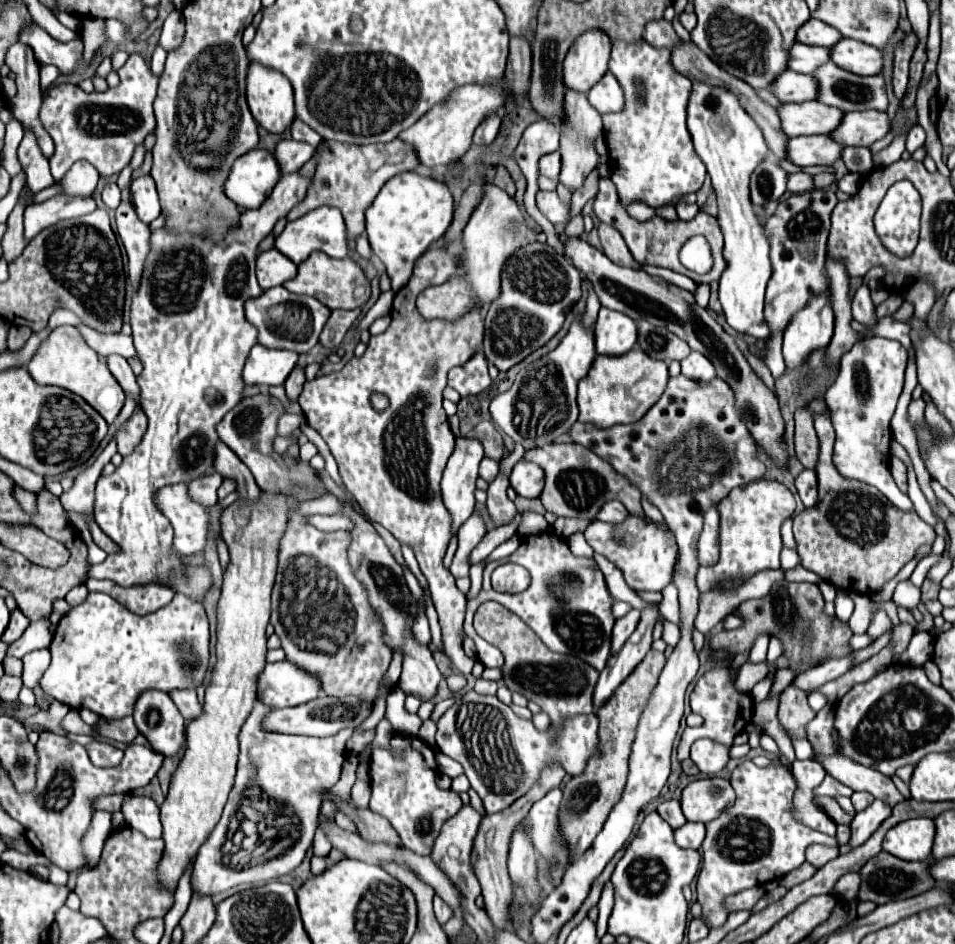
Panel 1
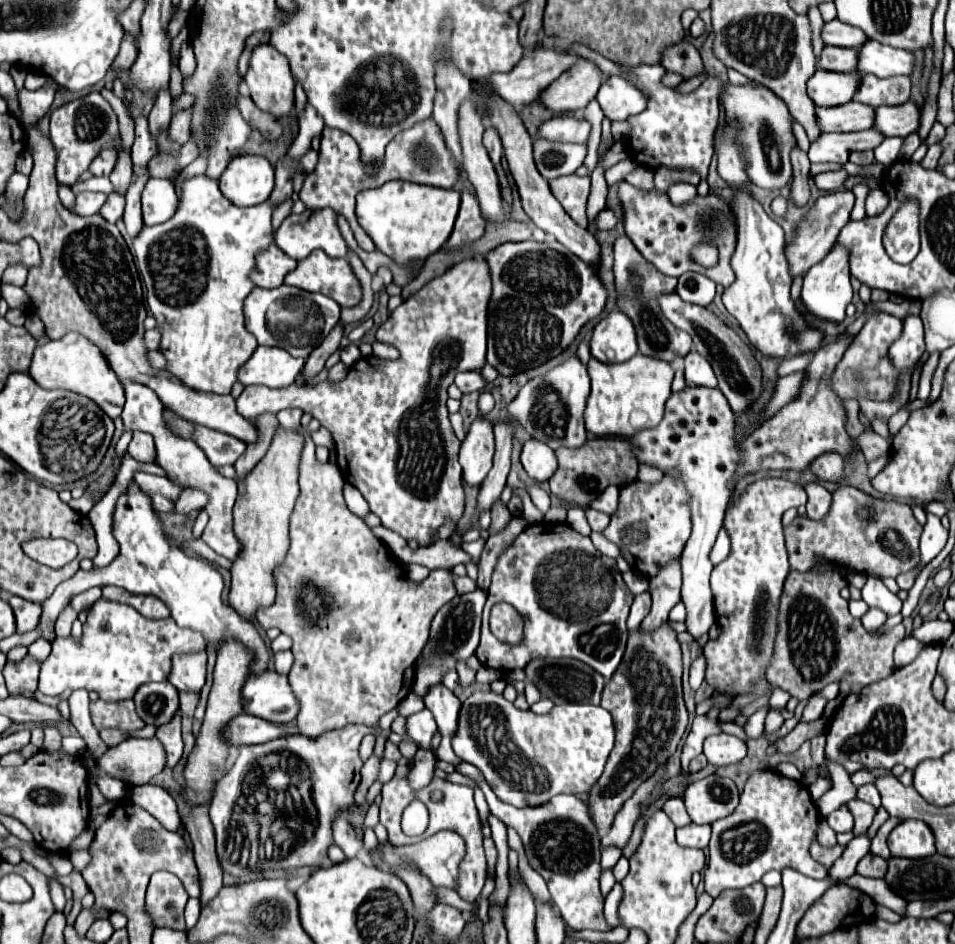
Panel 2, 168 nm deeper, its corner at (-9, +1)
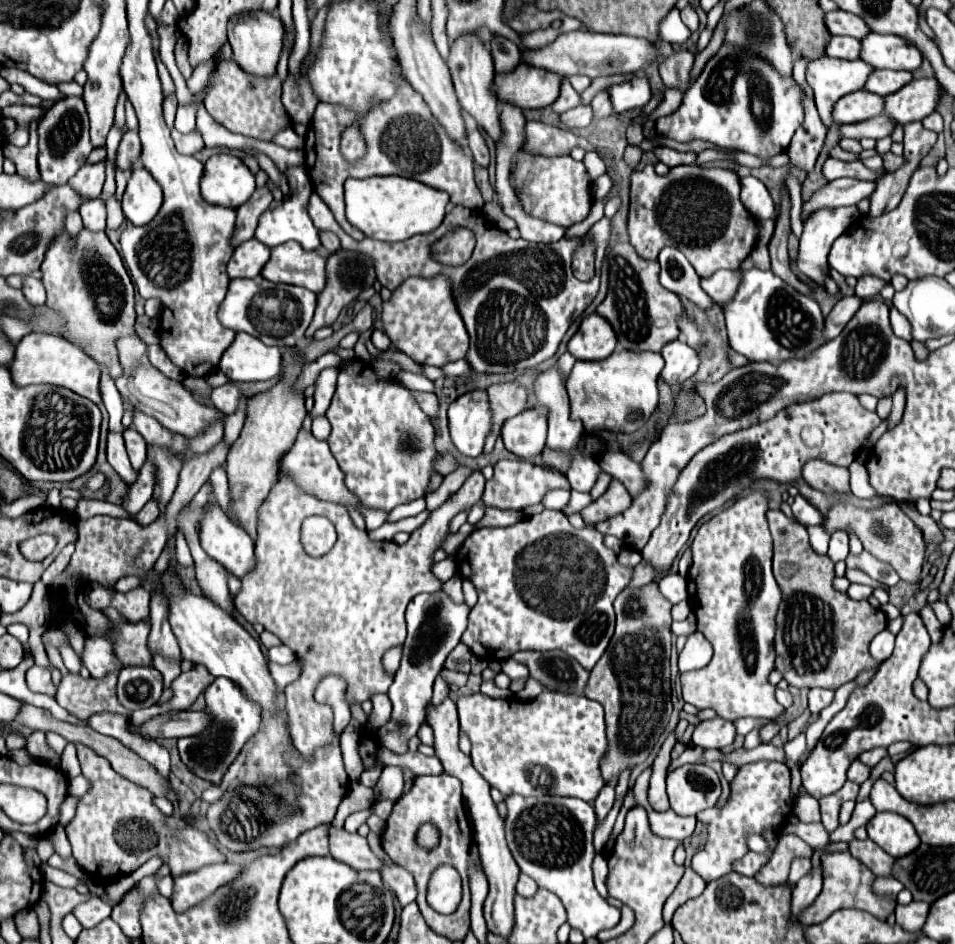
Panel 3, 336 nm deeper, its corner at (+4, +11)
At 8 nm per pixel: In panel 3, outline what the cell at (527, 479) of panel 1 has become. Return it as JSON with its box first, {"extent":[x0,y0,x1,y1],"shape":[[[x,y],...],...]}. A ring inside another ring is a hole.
{"extent":[501,410,547,458],"shape":[[[525,410],[513,420],[507,420],[501,428],[501,438],[505,448],[513,452],[517,458],[535,458],[545,448],[547,424],[545,414],[539,410]]]}

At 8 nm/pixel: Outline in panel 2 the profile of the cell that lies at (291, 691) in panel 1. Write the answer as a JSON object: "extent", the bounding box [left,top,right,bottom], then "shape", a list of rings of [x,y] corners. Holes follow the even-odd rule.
{"extent":[242,668,298,724],"shape":[[[272,668],[264,674],[250,674],[242,686],[246,714],[286,724],[296,718],[298,702],[288,684],[288,676],[276,674]]]}

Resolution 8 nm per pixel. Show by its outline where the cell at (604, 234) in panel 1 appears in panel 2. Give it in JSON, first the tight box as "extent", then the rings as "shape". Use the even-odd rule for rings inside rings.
{"extent":[614,236,692,362],"shape":[[[620,236],[614,244],[614,276],[616,276],[616,292],[618,292],[616,306],[624,310],[624,314],[632,320],[636,328],[640,354],[666,360],[666,362],[674,360],[676,356],[686,356],[692,350],[690,334],[678,330],[662,314],[658,306],[658,294],[670,294],[676,290],[676,278],[664,276],[658,268],[646,262],[646,258],[642,258],[642,254],[626,236]]]}

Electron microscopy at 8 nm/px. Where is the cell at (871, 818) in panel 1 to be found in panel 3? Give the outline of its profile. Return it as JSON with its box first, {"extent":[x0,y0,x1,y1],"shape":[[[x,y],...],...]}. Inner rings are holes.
{"extent":[791,864,823,918],"shape":[[[823,864],[811,868],[809,874],[805,874],[793,890],[793,898],[791,898],[791,912],[793,918],[797,918],[797,912],[801,912],[801,908],[807,908],[821,892],[823,886]]]}

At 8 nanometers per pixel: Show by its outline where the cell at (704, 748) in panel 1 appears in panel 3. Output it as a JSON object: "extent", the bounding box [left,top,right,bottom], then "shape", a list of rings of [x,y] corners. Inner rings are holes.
{"extent":[691,718,735,750],"shape":[[[713,718],[713,720],[703,720],[699,726],[695,726],[691,744],[701,746],[701,748],[717,748],[717,750],[721,750],[725,746],[731,746],[733,740],[735,740],[733,722]]]}

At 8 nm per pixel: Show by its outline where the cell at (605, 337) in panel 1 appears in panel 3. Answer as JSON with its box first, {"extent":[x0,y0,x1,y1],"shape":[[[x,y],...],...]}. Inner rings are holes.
{"extent":[567,312,617,360],"shape":[[[593,312],[583,318],[567,348],[577,360],[603,360],[617,348],[617,336],[611,324]]]}

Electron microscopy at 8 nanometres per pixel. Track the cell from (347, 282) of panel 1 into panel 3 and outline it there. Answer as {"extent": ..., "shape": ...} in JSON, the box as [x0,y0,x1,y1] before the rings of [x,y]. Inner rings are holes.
{"extent":[261,242,327,292],"shape":[[[285,242],[271,250],[271,258],[261,270],[261,276],[279,282],[309,288],[311,292],[323,292],[327,284],[327,256],[319,250],[305,250],[297,242]]]}

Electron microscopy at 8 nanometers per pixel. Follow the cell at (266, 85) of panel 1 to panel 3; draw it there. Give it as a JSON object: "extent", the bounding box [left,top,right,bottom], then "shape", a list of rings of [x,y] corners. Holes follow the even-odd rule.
{"extent":[229,12,285,78],"shape":[[[257,12],[255,16],[245,16],[237,22],[233,22],[233,28],[229,30],[229,44],[233,48],[233,62],[247,74],[259,76],[259,78],[271,78],[275,74],[279,54],[283,50],[285,30],[279,18],[267,12]]]}

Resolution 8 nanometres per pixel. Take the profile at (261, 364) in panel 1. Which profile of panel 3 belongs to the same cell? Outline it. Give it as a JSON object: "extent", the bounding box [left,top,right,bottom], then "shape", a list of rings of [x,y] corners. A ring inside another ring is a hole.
{"extent":[219,332,281,382],"shape":[[[239,332],[233,340],[233,344],[227,348],[219,362],[219,370],[233,382],[257,382],[257,380],[271,380],[279,376],[281,372],[281,350],[277,346],[267,346],[255,336],[249,336],[245,332]]]}

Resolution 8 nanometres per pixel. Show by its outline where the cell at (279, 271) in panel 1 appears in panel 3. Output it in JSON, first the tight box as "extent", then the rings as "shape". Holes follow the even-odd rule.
{"extent":[227,238,271,278],"shape":[[[251,238],[235,248],[227,266],[227,274],[231,278],[255,278],[261,274],[269,256],[271,248],[261,244],[257,238]]]}

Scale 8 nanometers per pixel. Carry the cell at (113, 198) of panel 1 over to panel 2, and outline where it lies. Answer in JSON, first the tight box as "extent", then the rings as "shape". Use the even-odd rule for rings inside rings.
{"extent":[98,194,124,224],"shape":[[[110,194],[108,200],[106,200],[106,204],[102,206],[102,210],[100,210],[98,214],[100,214],[102,218],[106,218],[108,222],[116,224],[116,222],[122,218],[122,214],[124,214],[124,196]]]}

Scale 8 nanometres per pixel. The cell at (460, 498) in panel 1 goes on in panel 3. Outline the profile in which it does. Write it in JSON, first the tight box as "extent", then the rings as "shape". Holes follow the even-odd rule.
{"extent":[449,390,489,458],"shape":[[[485,390],[459,396],[449,406],[449,430],[455,448],[469,458],[483,452],[485,432],[489,432],[489,400]]]}

